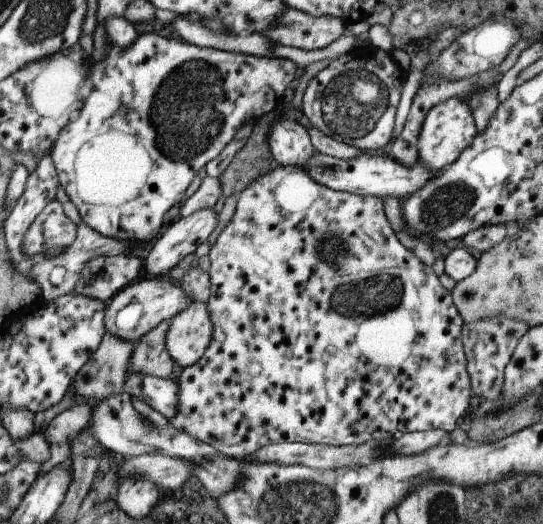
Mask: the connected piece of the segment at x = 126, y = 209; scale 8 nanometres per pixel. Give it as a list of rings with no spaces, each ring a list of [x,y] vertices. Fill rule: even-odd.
[[[157,32],[150,34],[138,34],[138,39],[128,48],[122,51],[112,44],[108,47],[106,58],[101,62],[93,61],[87,72],[87,78],[91,82],[91,94],[84,100],[83,108],[79,111],[78,117],[69,121],[63,130],[60,130],[59,138],[54,143],[54,150],[50,154],[54,162],[60,185],[65,190],[71,202],[77,207],[82,221],[101,236],[135,243],[135,250],[127,256],[142,256],[148,249],[148,245],[157,238],[159,229],[163,226],[163,216],[170,216],[174,213],[178,203],[184,201],[189,194],[187,189],[197,176],[197,172],[203,168],[221,151],[231,140],[237,130],[243,126],[245,120],[253,119],[256,122],[260,116],[275,110],[281,105],[286,88],[295,78],[295,71],[298,66],[289,59],[283,57],[260,57],[257,55],[239,54],[236,52],[220,51],[198,47],[183,42],[179,38],[167,39],[161,37]],[[113,134],[129,136],[129,140],[113,140]]]

